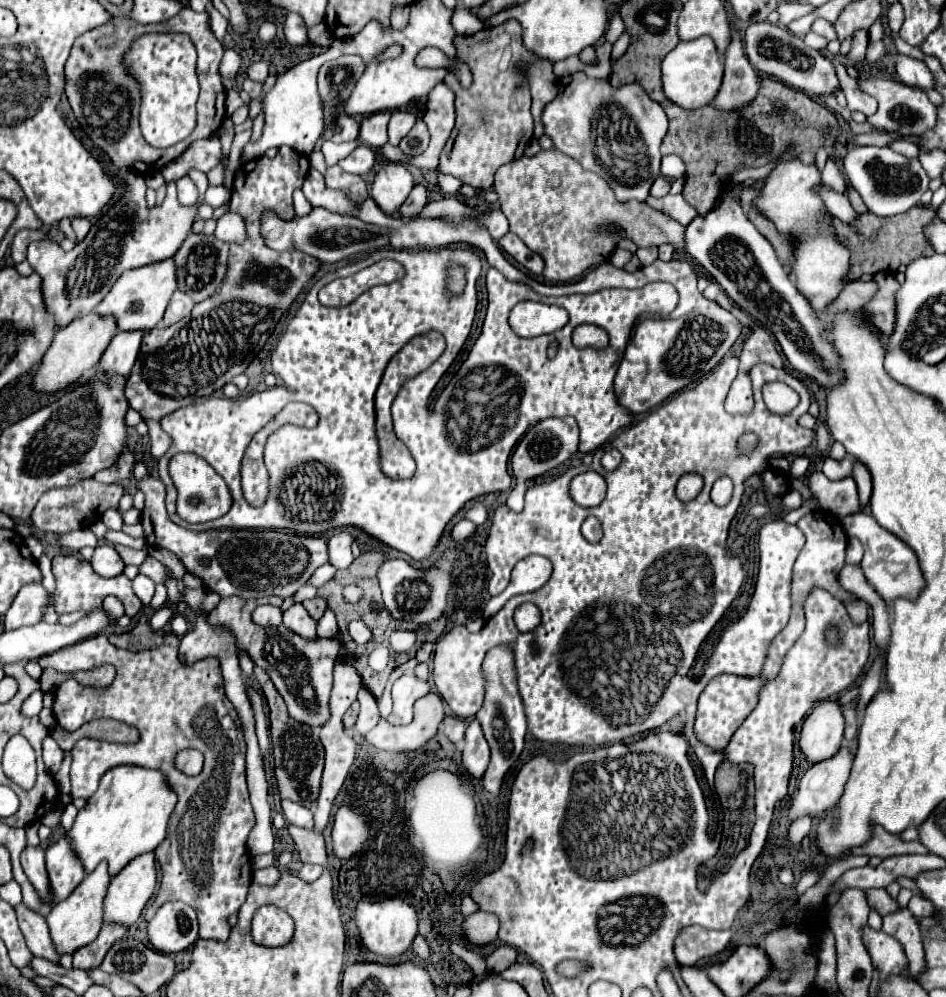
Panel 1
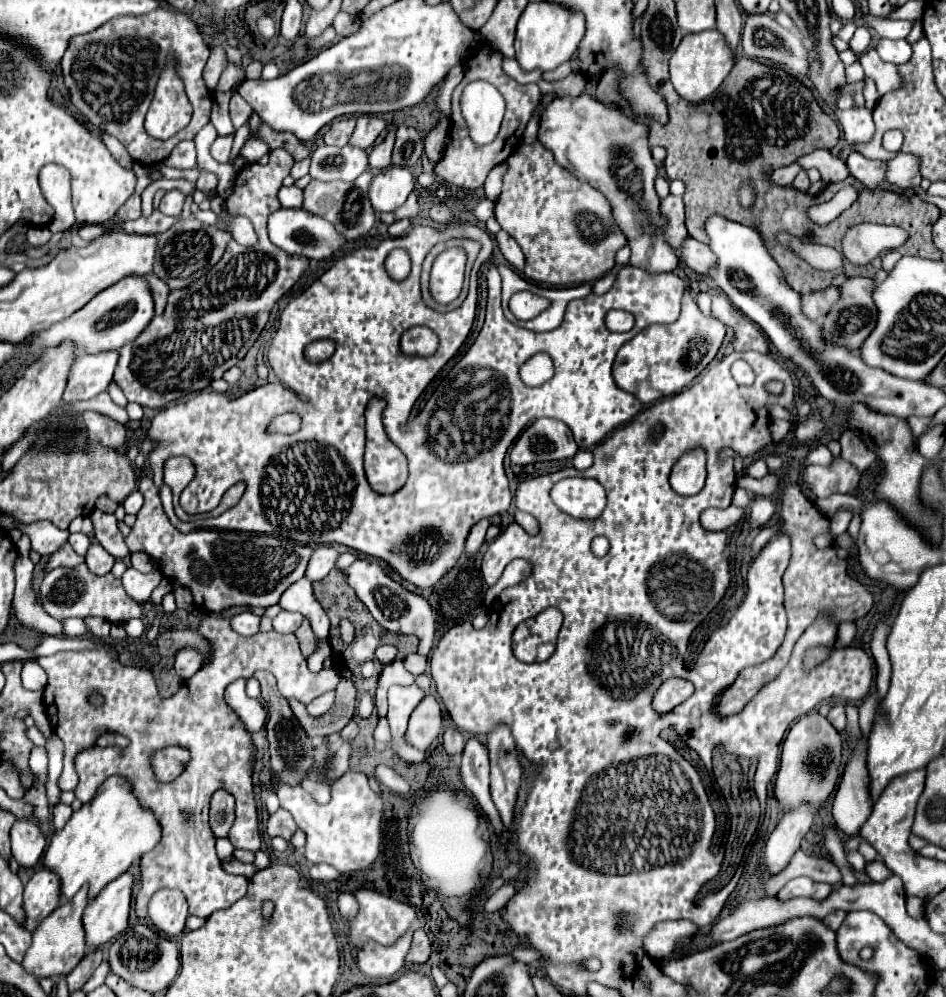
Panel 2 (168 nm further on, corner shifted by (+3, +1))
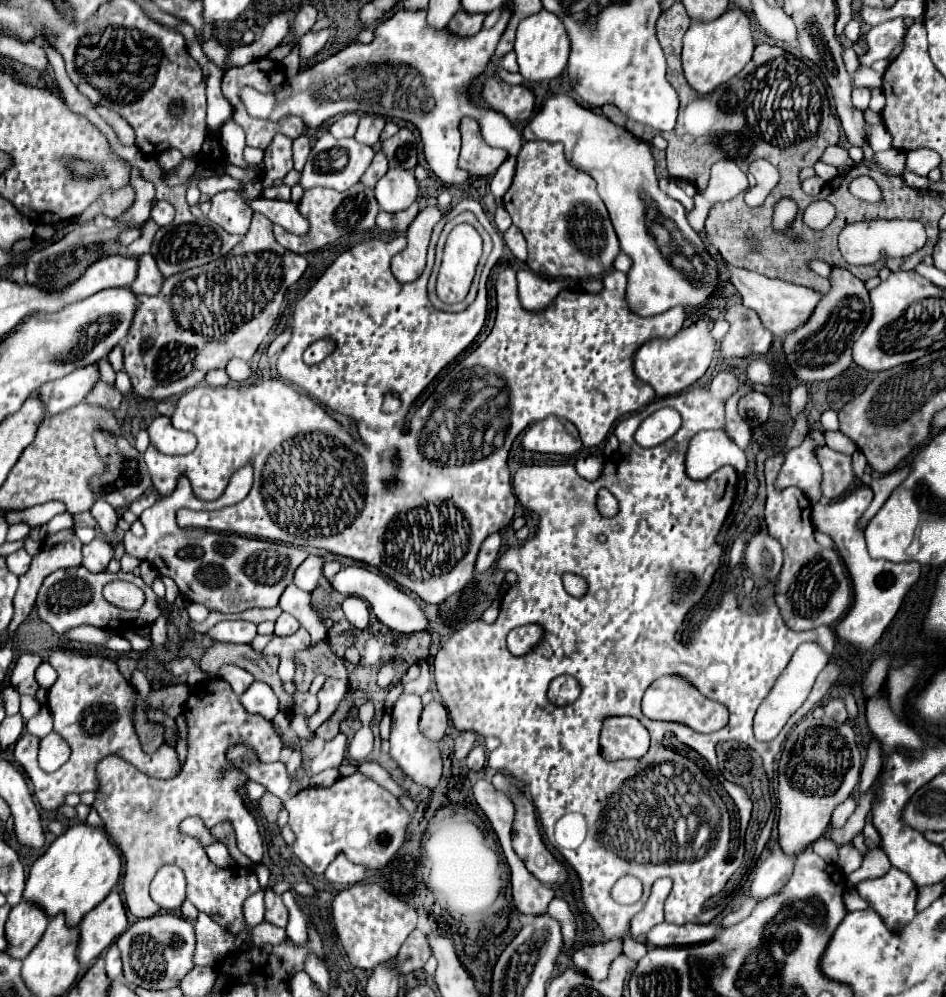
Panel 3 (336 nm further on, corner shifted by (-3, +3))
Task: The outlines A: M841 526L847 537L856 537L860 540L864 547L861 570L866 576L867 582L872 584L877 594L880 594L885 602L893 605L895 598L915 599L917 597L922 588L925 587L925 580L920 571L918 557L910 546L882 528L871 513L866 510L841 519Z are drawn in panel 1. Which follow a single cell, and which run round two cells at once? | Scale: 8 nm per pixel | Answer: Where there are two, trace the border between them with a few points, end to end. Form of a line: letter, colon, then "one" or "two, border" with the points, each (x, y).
A: one

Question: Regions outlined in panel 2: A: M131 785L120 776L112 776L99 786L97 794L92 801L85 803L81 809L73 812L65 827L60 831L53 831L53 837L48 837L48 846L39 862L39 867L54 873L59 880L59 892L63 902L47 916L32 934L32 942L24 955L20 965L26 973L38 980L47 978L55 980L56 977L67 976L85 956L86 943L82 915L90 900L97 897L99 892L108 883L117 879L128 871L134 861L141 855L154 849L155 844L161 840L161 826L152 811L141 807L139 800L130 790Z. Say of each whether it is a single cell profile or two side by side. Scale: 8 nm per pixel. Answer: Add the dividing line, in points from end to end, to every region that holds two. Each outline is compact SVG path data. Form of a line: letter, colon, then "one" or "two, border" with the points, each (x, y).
A: two, border (89, 900), (87, 898), (87, 887), (84, 885), (73, 896), (63, 901)

